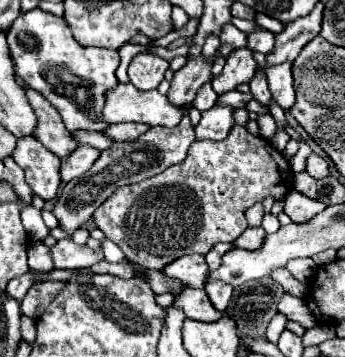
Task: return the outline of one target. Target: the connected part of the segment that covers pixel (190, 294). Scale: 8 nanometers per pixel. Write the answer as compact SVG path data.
M186 288L178 300L176 300L176 306L184 310L186 318L190 320L200 320L200 322L218 322L224 314L218 312L204 290L192 290L192 288Z

